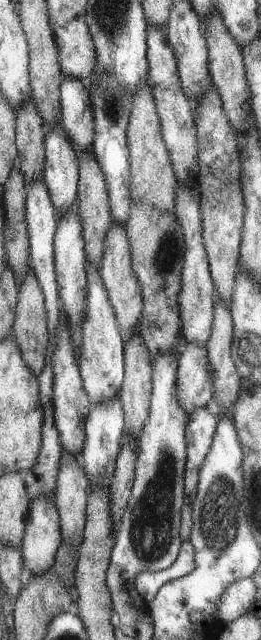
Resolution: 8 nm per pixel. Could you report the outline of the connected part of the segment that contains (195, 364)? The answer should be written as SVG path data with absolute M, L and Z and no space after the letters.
M184 342L179 350L176 396L178 404L189 416L213 397L212 372L205 346Z

